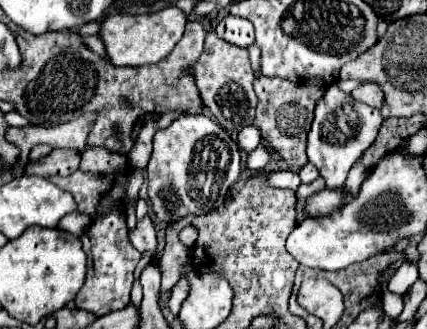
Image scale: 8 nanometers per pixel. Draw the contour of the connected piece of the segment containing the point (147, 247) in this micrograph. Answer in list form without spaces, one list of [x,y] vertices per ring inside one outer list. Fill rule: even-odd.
[[[144,217],[134,231],[130,231],[130,241],[132,245],[140,251],[140,253],[152,253],[156,255],[158,251],[158,241],[156,241],[156,231],[154,231],[154,223],[150,221],[150,217]]]

